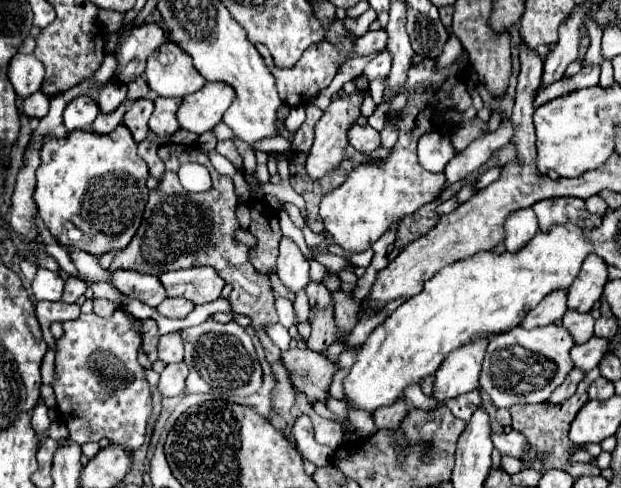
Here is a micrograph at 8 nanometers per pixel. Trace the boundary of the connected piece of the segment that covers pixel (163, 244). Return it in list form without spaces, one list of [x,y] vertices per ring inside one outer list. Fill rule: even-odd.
[[[163,144],[159,146],[159,156],[167,164],[167,172],[163,180],[159,182],[157,190],[149,192],[149,202],[143,214],[143,222],[139,226],[139,232],[135,234],[135,240],[119,252],[115,252],[115,260],[109,266],[111,270],[115,268],[125,268],[125,270],[139,270],[147,274],[163,274],[167,270],[183,270],[183,268],[193,268],[193,266],[213,266],[217,274],[233,286],[231,294],[231,304],[235,312],[245,312],[251,316],[253,328],[257,328],[263,346],[265,346],[265,356],[271,364],[273,374],[277,376],[277,386],[275,387],[275,406],[279,412],[283,412],[283,420],[287,422],[287,430],[291,430],[295,422],[293,402],[295,402],[295,386],[291,382],[291,373],[285,368],[281,360],[281,350],[265,336],[263,326],[269,322],[278,322],[278,315],[273,304],[273,290],[271,284],[265,276],[259,276],[255,268],[249,262],[249,248],[245,244],[239,244],[233,240],[233,232],[239,228],[239,222],[235,218],[235,208],[237,208],[237,196],[233,188],[233,180],[229,176],[219,174],[203,148],[197,144],[193,146],[183,146],[183,144]],[[197,160],[199,164],[205,164],[205,168],[211,172],[213,178],[213,188],[203,194],[191,194],[185,192],[183,186],[179,184],[177,170],[183,162]]]

